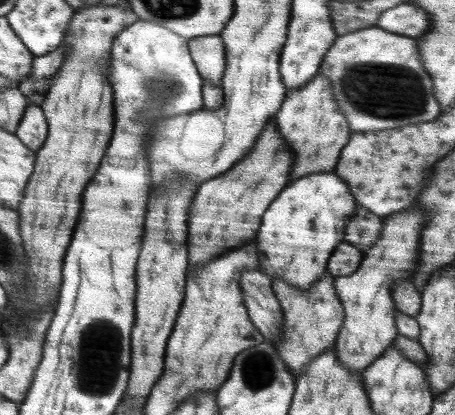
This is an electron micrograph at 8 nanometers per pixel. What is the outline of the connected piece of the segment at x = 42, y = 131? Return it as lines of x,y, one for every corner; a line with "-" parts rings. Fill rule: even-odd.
40,105
30,106
16,135
31,150
39,152
49,140
51,126
48,123
47,113

